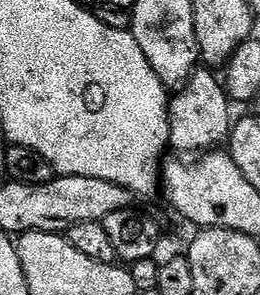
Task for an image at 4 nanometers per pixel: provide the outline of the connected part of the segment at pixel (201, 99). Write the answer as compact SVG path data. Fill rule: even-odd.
M206 66L196 68L195 73L187 79L186 84L170 97L169 115L171 118L171 143L176 153L195 152L206 154L228 143L231 134L233 115L232 101L227 98L226 87L214 71Z

